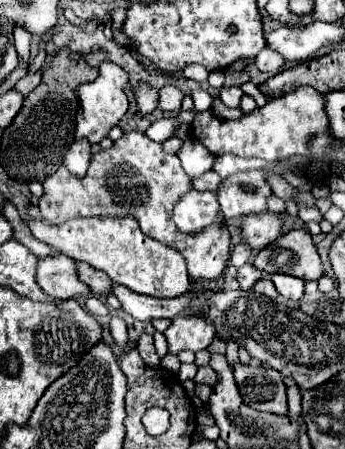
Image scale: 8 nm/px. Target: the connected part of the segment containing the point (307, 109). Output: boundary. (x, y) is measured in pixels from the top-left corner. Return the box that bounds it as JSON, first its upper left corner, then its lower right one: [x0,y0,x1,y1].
[190,86,328,162]

